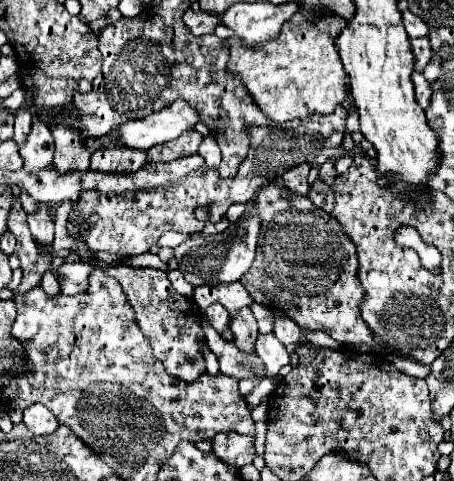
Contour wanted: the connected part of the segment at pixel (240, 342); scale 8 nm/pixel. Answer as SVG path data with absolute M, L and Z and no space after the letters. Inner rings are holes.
M243 308L231 320L231 332L235 336L235 346L243 352L255 354L255 338L257 338L257 322L249 308Z

